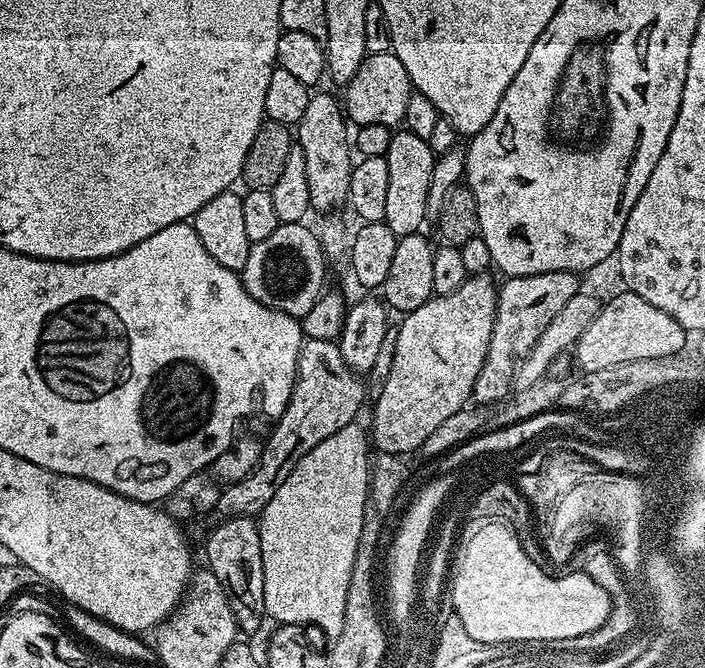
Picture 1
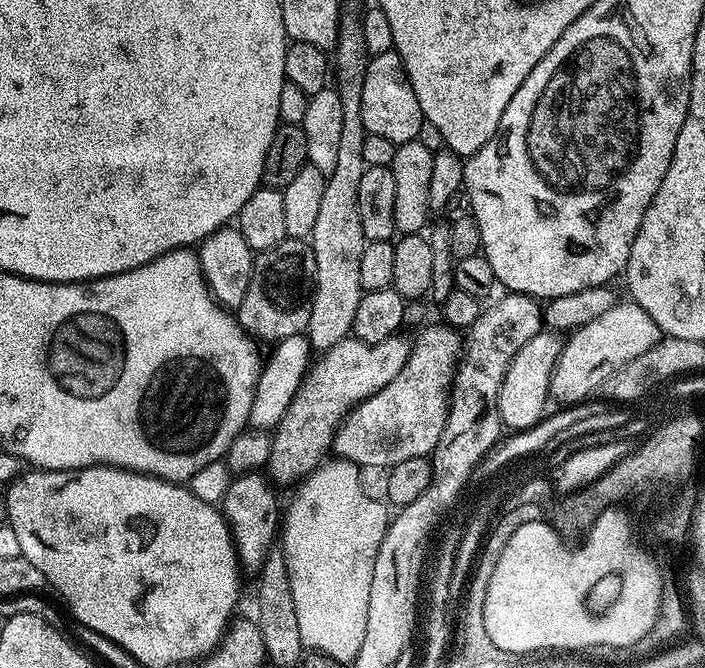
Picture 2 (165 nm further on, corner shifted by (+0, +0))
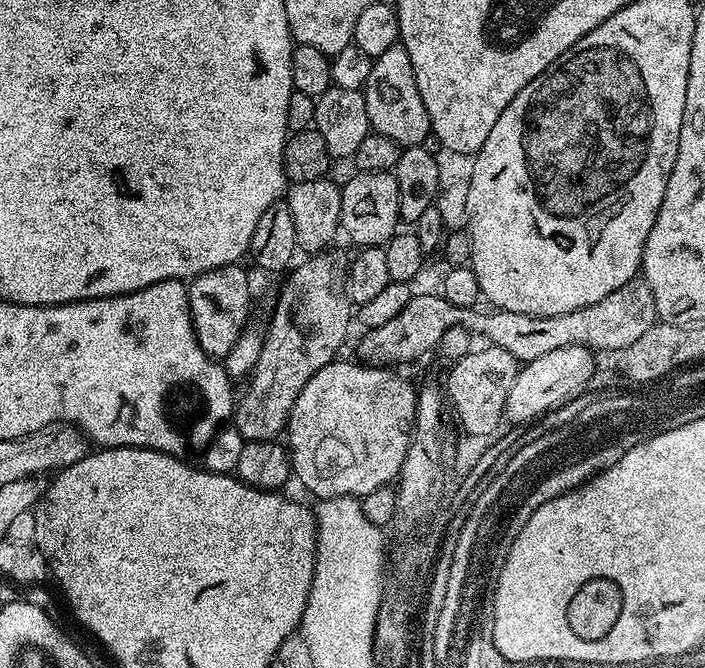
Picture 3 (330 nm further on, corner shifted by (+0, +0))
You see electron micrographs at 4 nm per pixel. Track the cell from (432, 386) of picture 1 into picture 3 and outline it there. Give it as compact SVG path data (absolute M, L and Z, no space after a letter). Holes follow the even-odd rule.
M337 358L322 366L322 370L302 386L298 398L294 398L286 429L286 447L295 479L300 479L301 486L320 500L339 496L363 498L370 490L389 487L399 477L412 437L417 385L412 385L391 367L369 366L364 362L351 364L344 359Z

